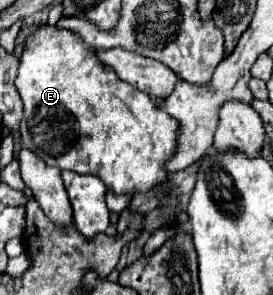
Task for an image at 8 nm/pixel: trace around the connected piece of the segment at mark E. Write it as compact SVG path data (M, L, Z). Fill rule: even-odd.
M40 25L26 37L20 55L16 89L24 103L24 117L20 121L22 145L34 151L46 165L70 169L82 175L96 175L114 191L114 195L148 193L168 183L170 173L164 165L174 157L178 147L180 123L156 107L150 95L118 79L116 71L106 67L98 59L96 51L86 47L72 29L68 31L56 25Z

